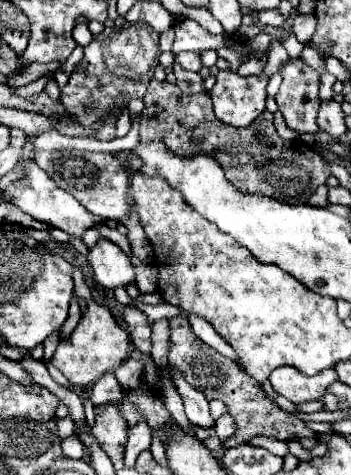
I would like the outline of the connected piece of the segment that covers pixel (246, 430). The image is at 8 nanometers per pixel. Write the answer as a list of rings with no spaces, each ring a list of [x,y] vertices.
[[[184,316],[170,318],[170,364],[184,370],[186,380],[190,386],[204,392],[208,400],[222,400],[234,418],[238,430],[232,438],[224,440],[224,448],[234,448],[240,444],[246,444],[254,436],[268,436],[276,440],[290,440],[290,438],[314,438],[316,434],[304,426],[304,422],[296,416],[286,414],[276,406],[274,400],[270,400],[262,386],[250,378],[244,370],[240,370],[230,358],[218,354],[214,348],[204,344],[192,330],[190,322]]]

